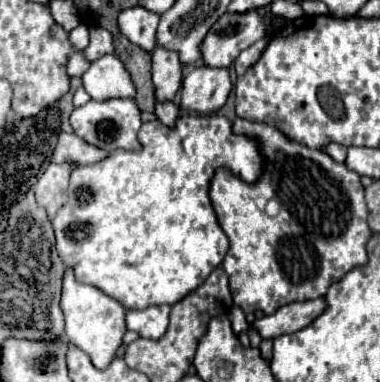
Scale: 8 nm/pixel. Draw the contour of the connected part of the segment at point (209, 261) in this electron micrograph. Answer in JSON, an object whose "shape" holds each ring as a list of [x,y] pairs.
{"shape":[[[181,115],[173,127],[155,119],[143,123],[139,143],[141,151],[115,149],[99,163],[75,167],[69,183],[69,201],[53,219],[57,251],[67,267],[73,265],[77,281],[101,289],[127,309],[145,309],[161,303],[175,305],[201,287],[229,251],[227,237],[219,237],[219,223],[209,199],[209,185],[217,167],[229,169],[245,183],[259,181],[265,171],[259,141],[233,133],[231,121],[223,115]]]}

